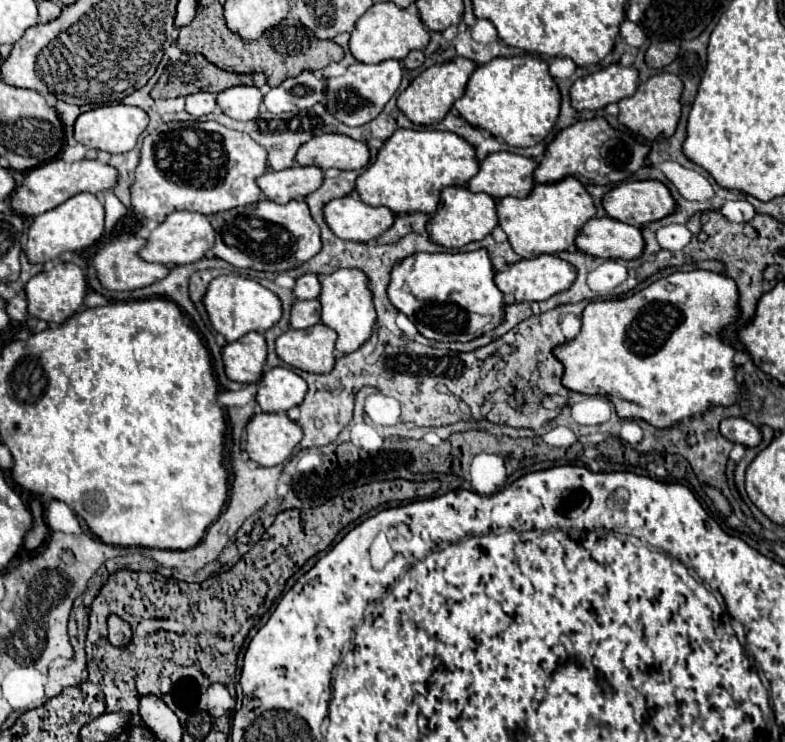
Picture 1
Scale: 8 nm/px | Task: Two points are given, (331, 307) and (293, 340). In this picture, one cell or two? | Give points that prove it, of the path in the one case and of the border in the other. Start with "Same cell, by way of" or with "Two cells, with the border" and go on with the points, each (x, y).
Two cells, with the border (321, 322), (324, 325), (330, 327), (330, 329), (334, 329), (334, 331), (336, 331), (336, 333), (338, 334), (337, 344), (335, 344), (337, 353)

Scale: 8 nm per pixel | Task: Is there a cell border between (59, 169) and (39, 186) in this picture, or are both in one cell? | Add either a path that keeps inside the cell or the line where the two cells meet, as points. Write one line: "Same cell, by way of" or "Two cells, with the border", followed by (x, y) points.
Same cell, by way of (46, 186)

